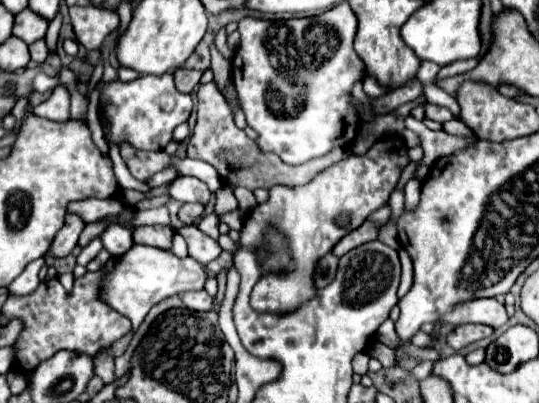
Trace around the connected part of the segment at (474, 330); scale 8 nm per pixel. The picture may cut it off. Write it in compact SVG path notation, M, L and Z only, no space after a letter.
M460 324L452 334L446 336L446 340L454 350L460 350L460 348L464 348L480 338L492 336L492 334L494 334L494 328L490 328L486 324Z

